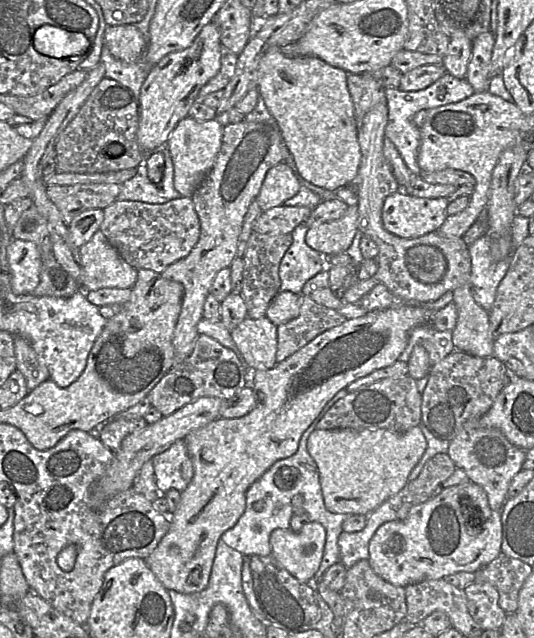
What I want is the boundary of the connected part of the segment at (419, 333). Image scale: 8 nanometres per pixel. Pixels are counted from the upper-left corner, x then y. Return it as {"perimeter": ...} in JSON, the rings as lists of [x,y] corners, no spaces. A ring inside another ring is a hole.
{"perimeter":[[[429,324],[420,325],[412,330],[408,344],[400,354],[398,360],[408,362],[415,346],[426,349],[431,366],[435,365],[455,350],[452,341],[452,331],[438,331]]]}

